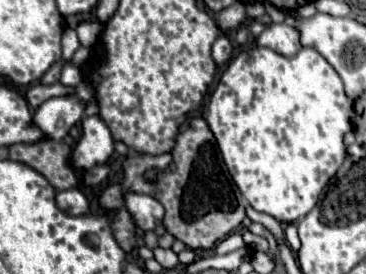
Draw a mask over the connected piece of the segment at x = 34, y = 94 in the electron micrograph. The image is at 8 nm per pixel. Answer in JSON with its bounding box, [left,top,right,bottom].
[27,82,73,110]

